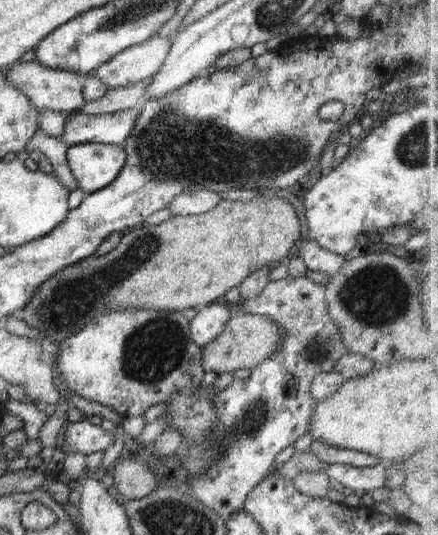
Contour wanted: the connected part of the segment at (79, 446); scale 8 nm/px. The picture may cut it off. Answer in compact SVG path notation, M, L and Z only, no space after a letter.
M89 417L76 422L68 422L64 432L65 441L69 443L69 452L81 452L83 455L99 454L115 442L112 431L105 431L101 425L92 424Z

